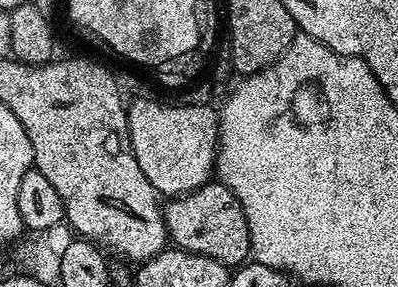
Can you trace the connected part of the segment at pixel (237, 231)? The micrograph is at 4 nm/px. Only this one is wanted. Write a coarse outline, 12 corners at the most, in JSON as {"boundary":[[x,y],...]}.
{"boundary":[[217,179],[167,200],[177,248],[237,267],[251,256],[248,219]]}

